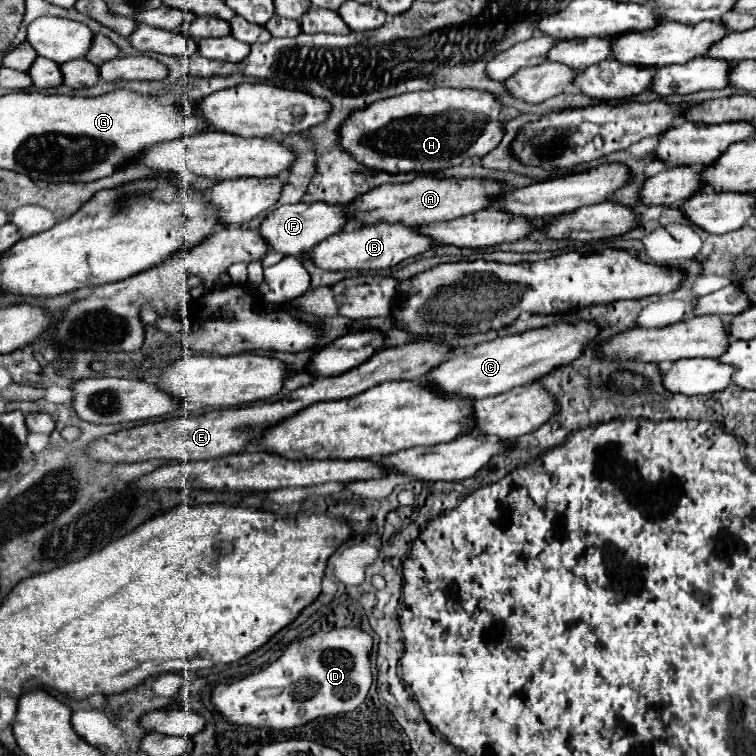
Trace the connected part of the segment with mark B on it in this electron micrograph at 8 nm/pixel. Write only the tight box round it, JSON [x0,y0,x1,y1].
[307,223,431,271]

